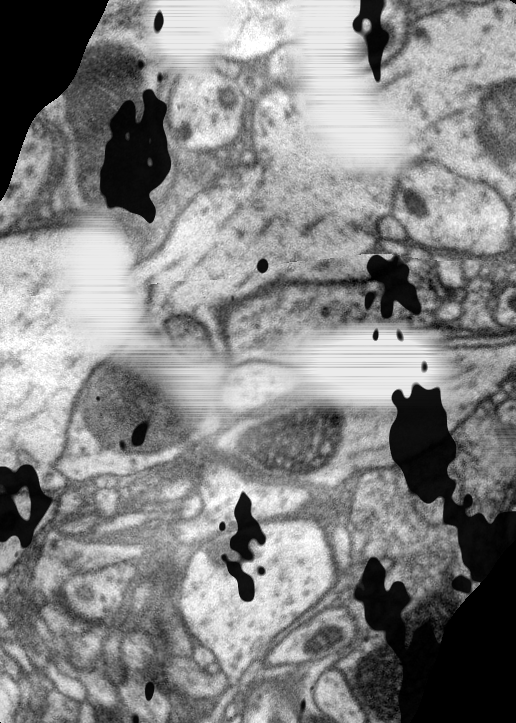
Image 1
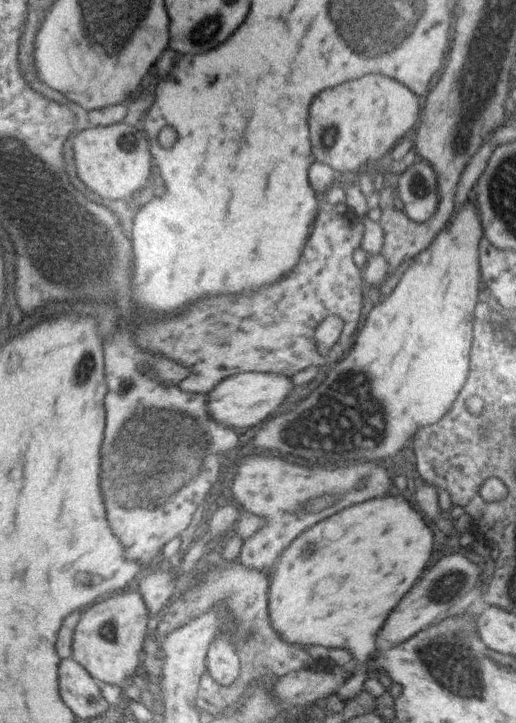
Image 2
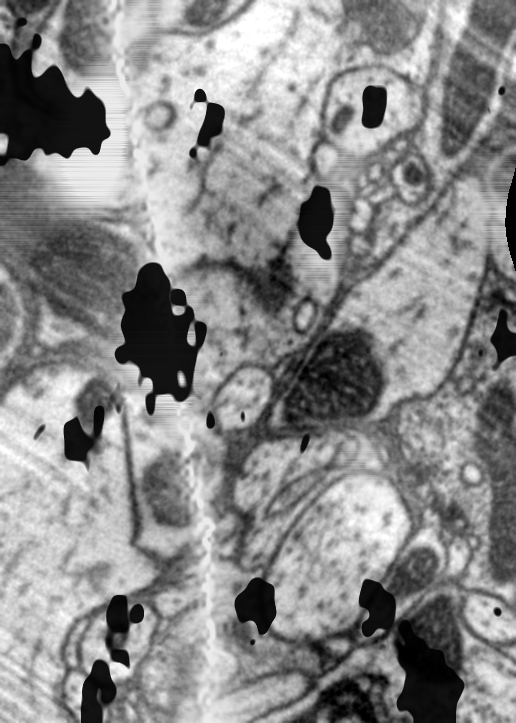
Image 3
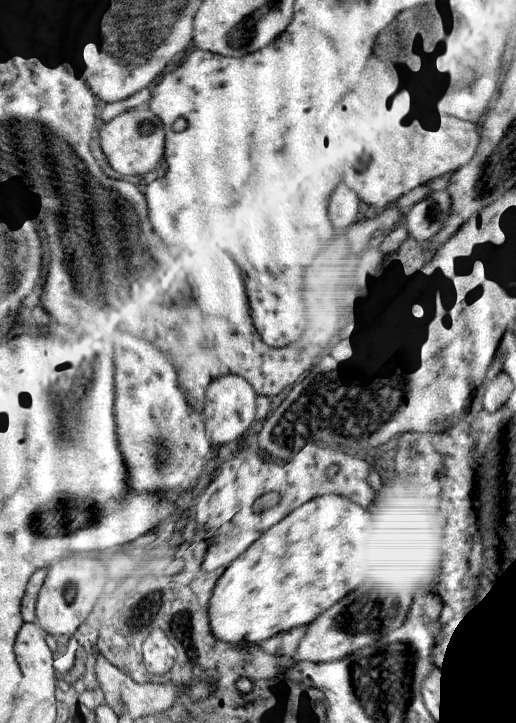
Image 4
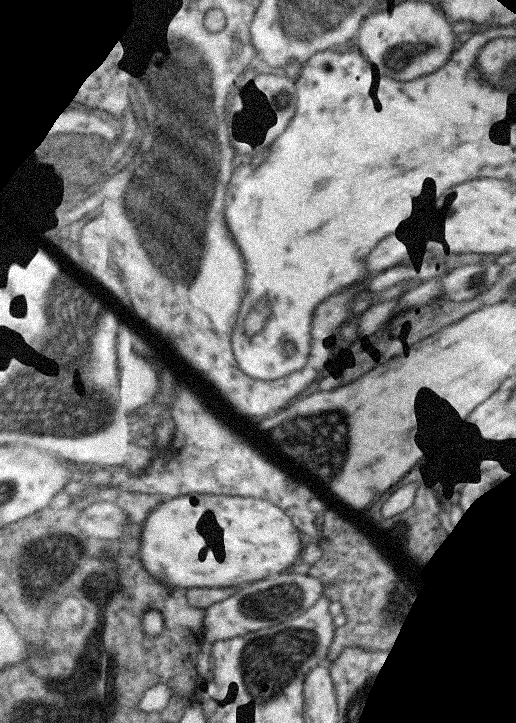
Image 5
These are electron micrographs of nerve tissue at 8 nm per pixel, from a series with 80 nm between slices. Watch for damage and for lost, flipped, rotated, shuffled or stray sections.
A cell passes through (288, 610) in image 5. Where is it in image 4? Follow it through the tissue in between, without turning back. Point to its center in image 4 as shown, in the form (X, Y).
(381, 604)

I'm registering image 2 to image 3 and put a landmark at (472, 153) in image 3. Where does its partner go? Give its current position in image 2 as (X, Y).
(474, 158)

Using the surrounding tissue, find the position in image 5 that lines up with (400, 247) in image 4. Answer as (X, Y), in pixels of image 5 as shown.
(436, 300)

